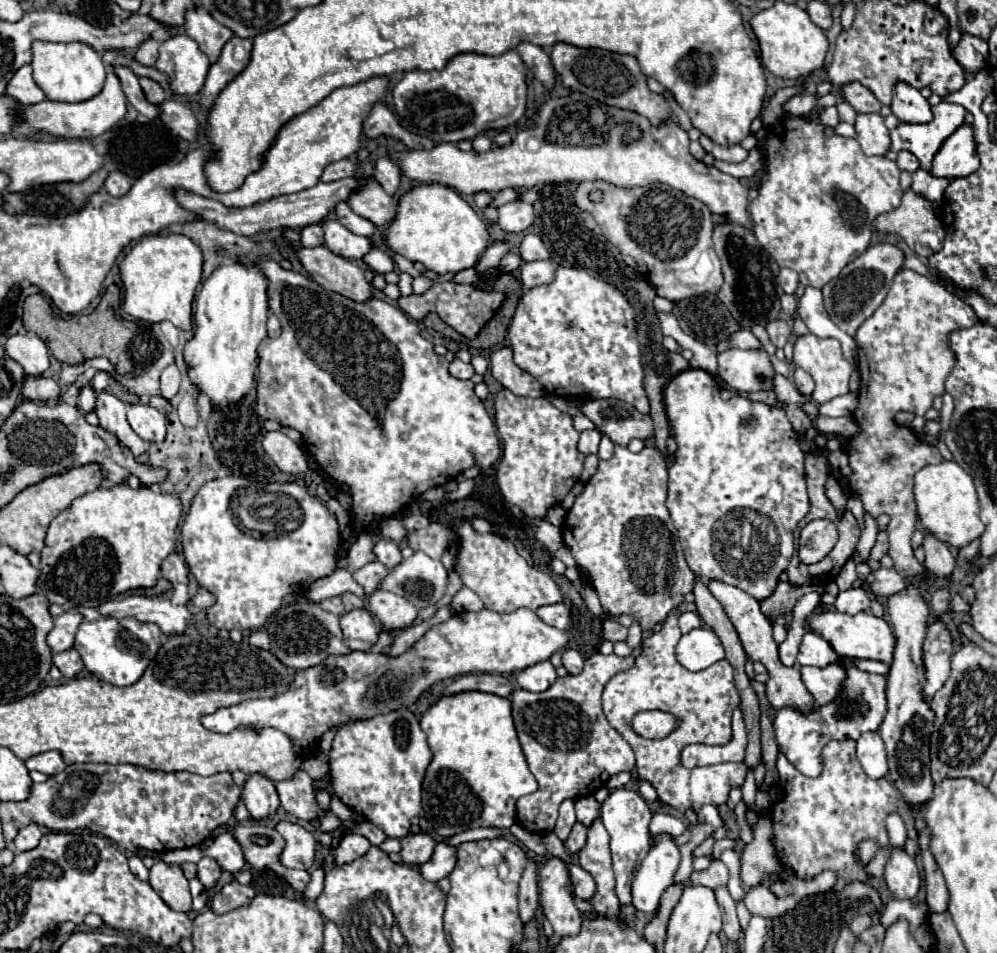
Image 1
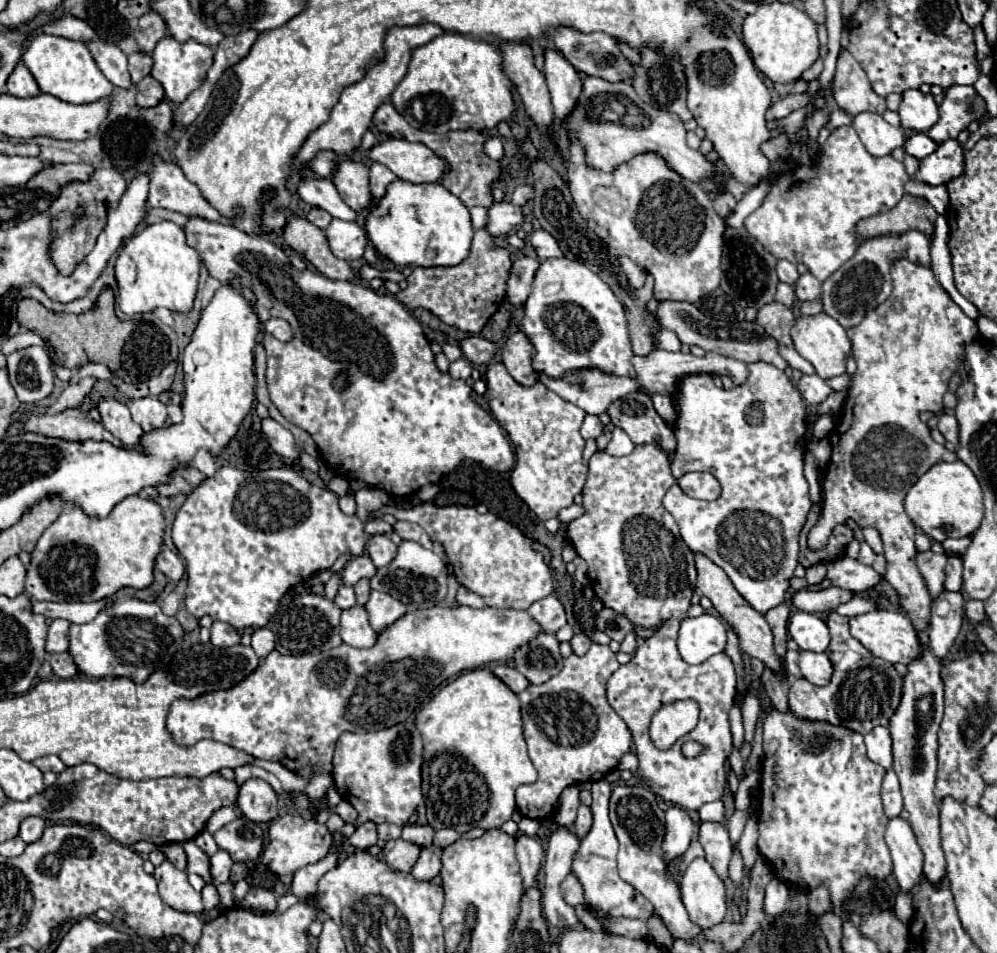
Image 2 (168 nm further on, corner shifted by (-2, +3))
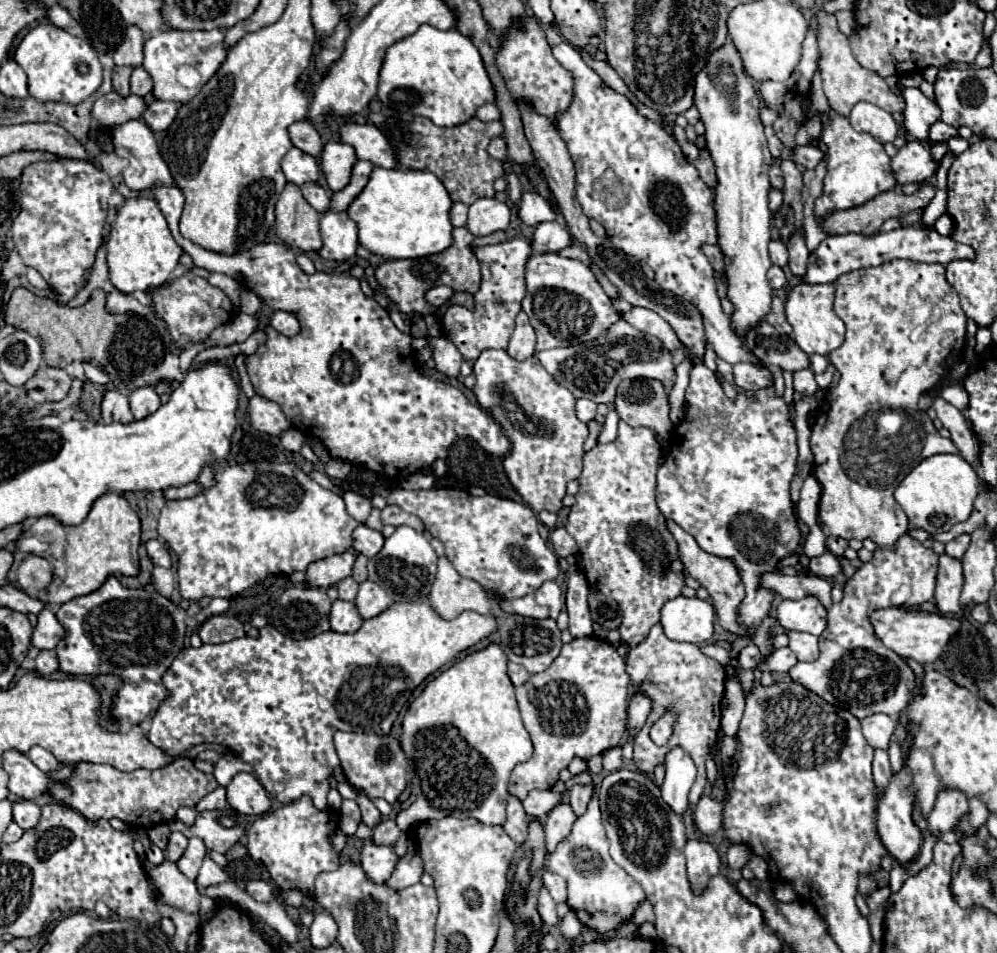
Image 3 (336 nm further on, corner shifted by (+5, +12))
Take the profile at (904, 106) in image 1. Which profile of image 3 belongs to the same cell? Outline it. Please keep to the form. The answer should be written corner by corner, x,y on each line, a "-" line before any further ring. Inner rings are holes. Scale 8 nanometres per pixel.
903,88
905,98
905,128
919,142
929,146
929,128
941,118
939,106
929,100
919,88

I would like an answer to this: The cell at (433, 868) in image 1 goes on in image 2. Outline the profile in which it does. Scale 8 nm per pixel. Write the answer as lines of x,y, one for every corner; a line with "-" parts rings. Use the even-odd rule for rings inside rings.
430,845
430,847
424,847
422,853
420,853
420,859
416,861
416,865
412,867
412,875
420,881
430,881
434,879
440,869
442,869
442,849
436,847
436,845

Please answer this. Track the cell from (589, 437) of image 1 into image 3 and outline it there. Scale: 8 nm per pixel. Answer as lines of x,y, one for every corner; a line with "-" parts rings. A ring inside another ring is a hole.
587,398
577,400
577,418
581,418
581,422
593,420
595,412
597,412
597,404
593,400
587,400

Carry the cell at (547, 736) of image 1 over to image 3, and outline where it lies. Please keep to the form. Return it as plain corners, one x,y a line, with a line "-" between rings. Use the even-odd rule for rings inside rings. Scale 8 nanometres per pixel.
577,638
569,644
563,644
561,654
555,662
539,674
533,674
529,682
517,688
517,702
523,718
523,726
531,734
535,752
525,764
517,764
509,792
517,794
517,798
525,800
531,790
551,790
559,780
559,772
569,766
575,756
589,760
595,754
601,754
609,748
615,748
627,730
627,692
629,692
629,674
625,672
625,658
621,658
613,644
601,638

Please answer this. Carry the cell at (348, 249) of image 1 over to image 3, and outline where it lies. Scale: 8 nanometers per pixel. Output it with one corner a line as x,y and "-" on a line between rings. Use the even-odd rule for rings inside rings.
325,212
321,214
321,238
323,246
319,256
325,260
347,262
355,258
357,250
357,226
347,212

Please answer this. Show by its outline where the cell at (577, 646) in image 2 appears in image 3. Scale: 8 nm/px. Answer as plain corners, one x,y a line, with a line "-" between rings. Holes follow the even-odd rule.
571,574
567,582
567,612
569,632
573,638
587,638
593,634
593,620
589,612
589,584
583,574

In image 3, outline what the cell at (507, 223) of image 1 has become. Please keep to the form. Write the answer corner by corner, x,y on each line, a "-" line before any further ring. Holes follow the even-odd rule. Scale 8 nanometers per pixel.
479,198
469,206
467,230
481,238
497,230
505,230
509,226
509,206
495,198

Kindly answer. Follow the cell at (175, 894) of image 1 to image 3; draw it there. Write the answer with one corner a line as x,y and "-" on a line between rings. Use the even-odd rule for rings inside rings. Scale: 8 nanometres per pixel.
165,860
163,864
153,866
147,874
153,890
161,896
161,900
167,906
179,908
187,914
199,912
201,894
197,884
189,880
185,874
181,874
173,862

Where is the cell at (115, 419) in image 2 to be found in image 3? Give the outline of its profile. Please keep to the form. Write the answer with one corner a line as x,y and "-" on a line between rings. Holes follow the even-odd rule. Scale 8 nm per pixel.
107,390
103,396
103,404
101,404
101,418
105,424
115,422
115,420
121,424
133,422
133,414
129,412
127,396
123,396
117,390

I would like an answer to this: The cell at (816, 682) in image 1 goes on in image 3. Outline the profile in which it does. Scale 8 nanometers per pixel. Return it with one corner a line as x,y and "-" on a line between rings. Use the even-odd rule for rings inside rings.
787,632
789,648
801,662
813,662
819,654
819,638
807,632

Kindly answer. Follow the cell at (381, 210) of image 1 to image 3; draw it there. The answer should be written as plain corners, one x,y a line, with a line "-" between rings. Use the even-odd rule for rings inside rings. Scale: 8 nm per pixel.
327,142
321,152
321,172
331,190
341,190
351,178
353,164
357,162
355,150
349,144

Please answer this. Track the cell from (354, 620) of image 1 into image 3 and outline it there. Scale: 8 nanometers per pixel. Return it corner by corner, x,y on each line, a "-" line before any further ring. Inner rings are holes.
335,600
331,614
329,614
329,624
333,632
357,632
361,628
363,618
359,616
357,608
353,602
347,600

